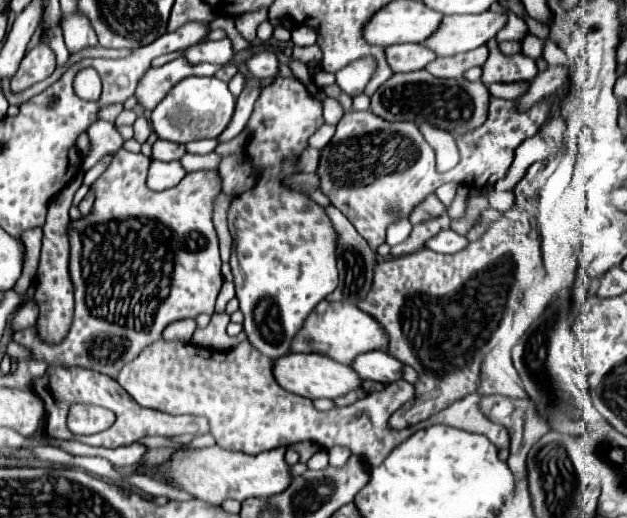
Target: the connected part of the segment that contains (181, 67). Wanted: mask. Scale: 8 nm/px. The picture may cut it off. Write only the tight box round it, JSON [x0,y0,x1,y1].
[136,57,218,111]

